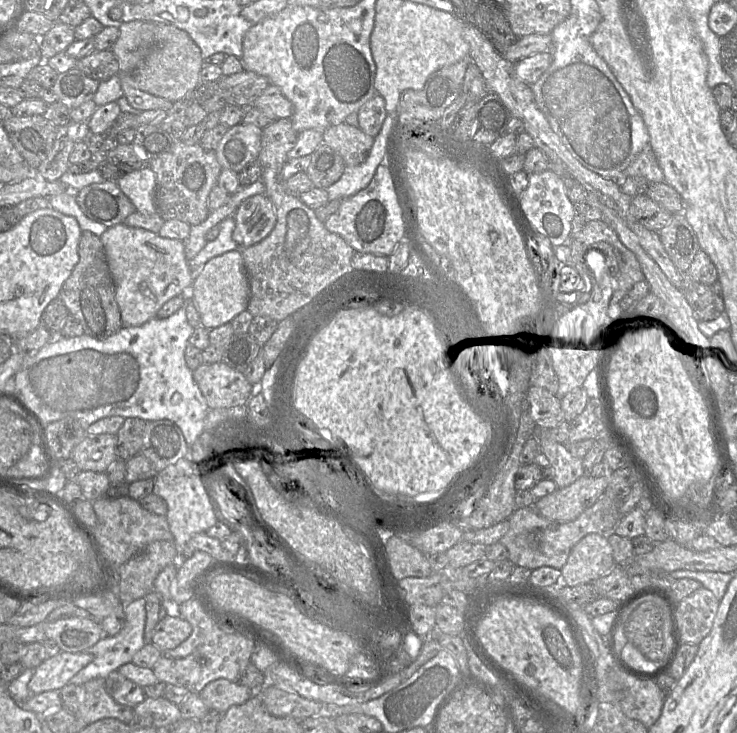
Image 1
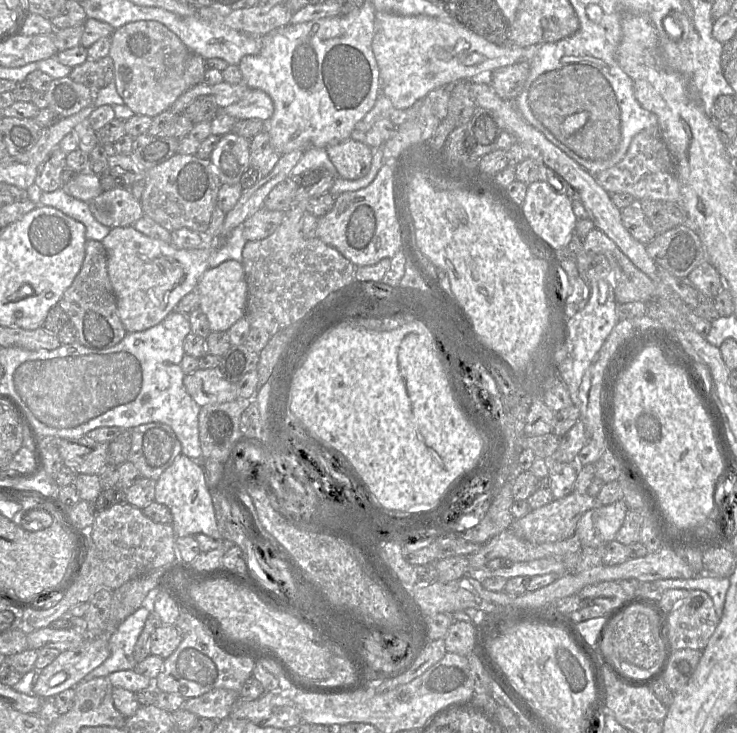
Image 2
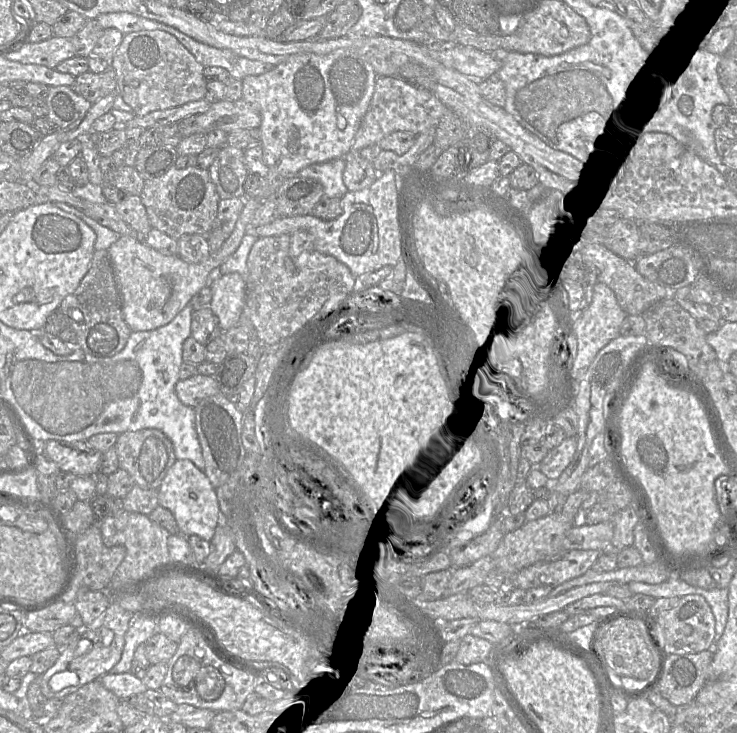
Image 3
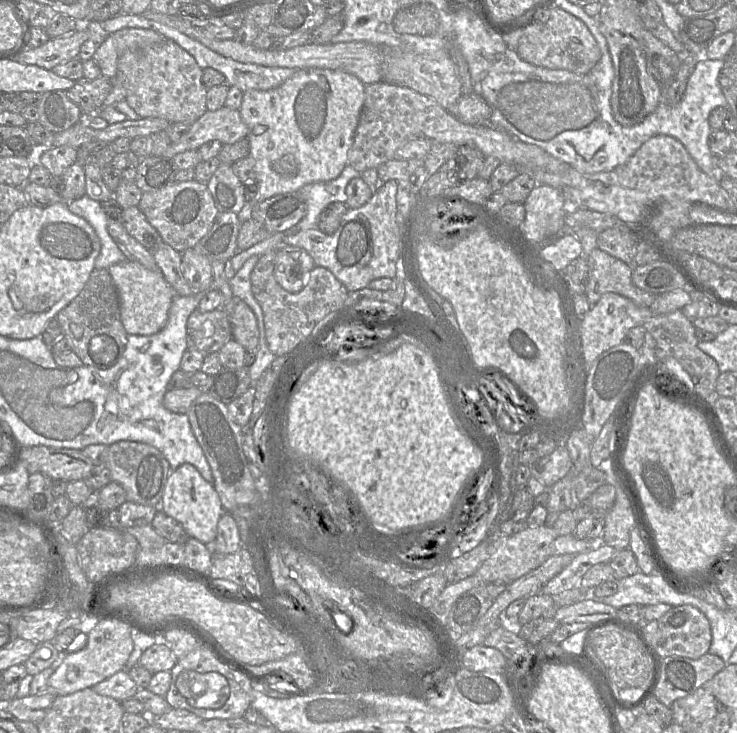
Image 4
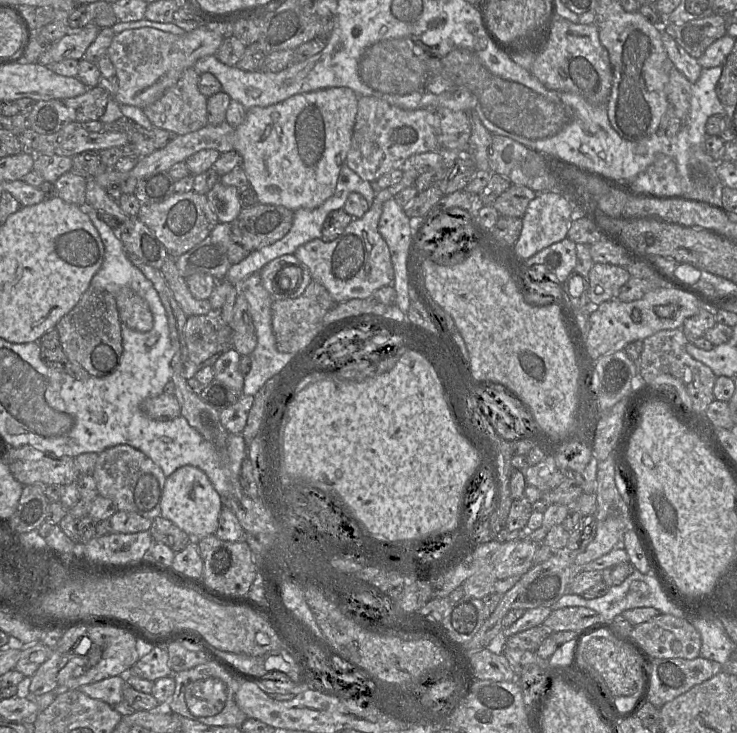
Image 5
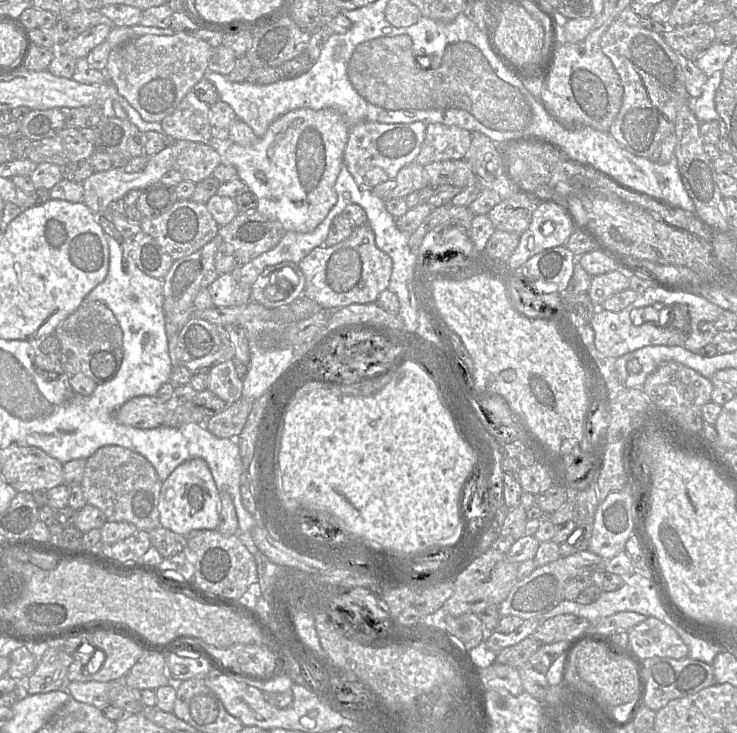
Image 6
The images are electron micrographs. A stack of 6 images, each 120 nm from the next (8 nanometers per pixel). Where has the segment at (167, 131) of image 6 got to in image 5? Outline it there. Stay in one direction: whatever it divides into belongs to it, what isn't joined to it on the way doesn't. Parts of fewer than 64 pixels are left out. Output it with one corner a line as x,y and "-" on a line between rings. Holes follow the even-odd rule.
194,67
187,68
175,85
165,91
162,97
143,109
152,125
175,133
177,136
195,132
205,127
207,121
207,97
200,93
198,80
200,74

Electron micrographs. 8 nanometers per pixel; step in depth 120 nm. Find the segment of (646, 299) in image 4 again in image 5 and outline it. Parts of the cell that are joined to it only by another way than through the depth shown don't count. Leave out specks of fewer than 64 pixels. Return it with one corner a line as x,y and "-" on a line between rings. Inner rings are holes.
594,263
588,273
588,307
598,307
601,303
617,297
621,287
629,280
626,267
606,263

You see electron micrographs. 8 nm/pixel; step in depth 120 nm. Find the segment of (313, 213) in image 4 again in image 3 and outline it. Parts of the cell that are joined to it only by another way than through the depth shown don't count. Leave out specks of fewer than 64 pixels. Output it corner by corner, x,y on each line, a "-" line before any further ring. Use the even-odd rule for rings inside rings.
337,158
323,163
306,166
298,172
298,176
318,181
328,198
341,198
348,192
343,182
344,158

